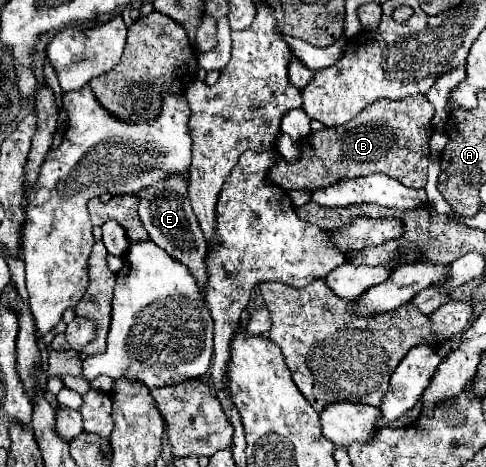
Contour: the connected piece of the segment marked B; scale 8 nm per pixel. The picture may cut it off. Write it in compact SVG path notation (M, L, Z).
M424 95L400 101L378 99L364 107L356 119L340 127L324 127L312 131L300 141L300 157L288 163L276 155L276 163L268 171L268 181L284 191L316 191L342 179L358 179L372 173L384 173L398 179L406 187L424 187L428 171L428 137L432 135L434 107Z

